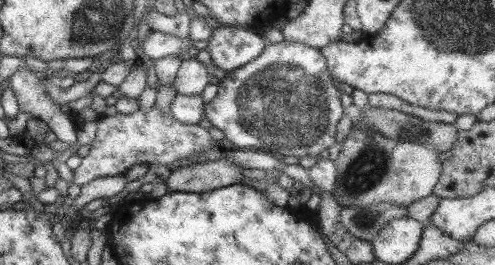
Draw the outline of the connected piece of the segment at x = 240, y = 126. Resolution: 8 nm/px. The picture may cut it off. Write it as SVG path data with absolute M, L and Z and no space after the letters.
M266 43L260 55L250 63L228 71L219 80L216 95L204 106L204 116L224 134L224 146L240 150L254 149L274 155L323 156L335 142L336 123L342 115L340 95L344 89L335 83L319 48L302 43Z

